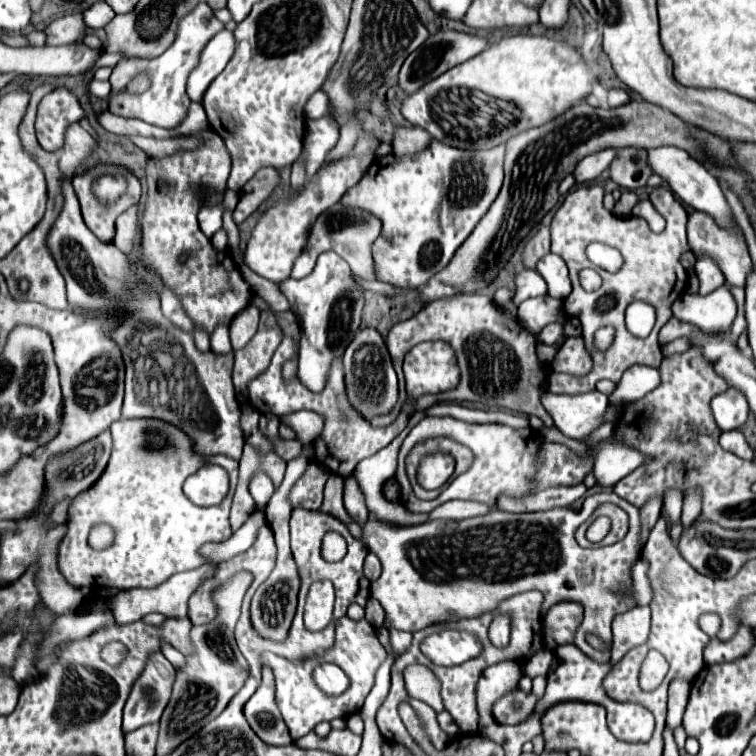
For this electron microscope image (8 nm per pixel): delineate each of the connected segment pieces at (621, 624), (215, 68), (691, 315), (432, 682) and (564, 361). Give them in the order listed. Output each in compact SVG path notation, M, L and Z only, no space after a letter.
M634 607L626 613L620 613L612 621L612 657L610 665L614 667L632 647L642 645L650 633L650 609Z
M224 29L208 41L196 69L188 77L188 97L192 101L202 99L208 85L216 79L216 75L224 71L232 53L234 53L234 35L230 31Z
M726 285L706 297L678 297L672 303L672 313L706 333L726 331L736 317L736 301Z
M410 665L404 671L406 679L406 691L410 697L416 697L424 703L428 703L434 711L442 711L442 699L440 699L440 681L434 677L434 673L424 665Z
M568 337L552 361L554 371L572 375L586 375L590 371L590 365L592 361L588 351L584 349L582 337Z

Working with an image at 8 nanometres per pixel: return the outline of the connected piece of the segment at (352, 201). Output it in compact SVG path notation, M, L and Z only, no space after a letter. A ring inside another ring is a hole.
M436 139L428 149L416 153L414 157L396 159L394 155L388 155L376 159L368 173L360 179L360 183L342 197L342 203L368 209L382 221L382 233L374 243L374 267L378 281L390 283L400 289L424 289L432 275L448 265L454 251L464 243L464 239L472 233L476 223L496 199L504 177L502 159L504 145L486 151L462 151L448 147L446 143L440 143Z

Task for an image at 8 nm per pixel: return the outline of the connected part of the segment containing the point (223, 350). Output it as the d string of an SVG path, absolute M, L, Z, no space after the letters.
M218 327L214 337L210 337L210 345L212 345L212 351L214 353L220 353L220 355L228 355L232 353L232 343L230 343L230 337L228 337L228 329L226 327Z

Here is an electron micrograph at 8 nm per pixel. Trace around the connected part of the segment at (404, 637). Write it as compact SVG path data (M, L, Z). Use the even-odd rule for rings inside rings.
M390 631L390 645L394 649L394 655L400 655L408 649L412 641L412 633L404 633L404 631Z

